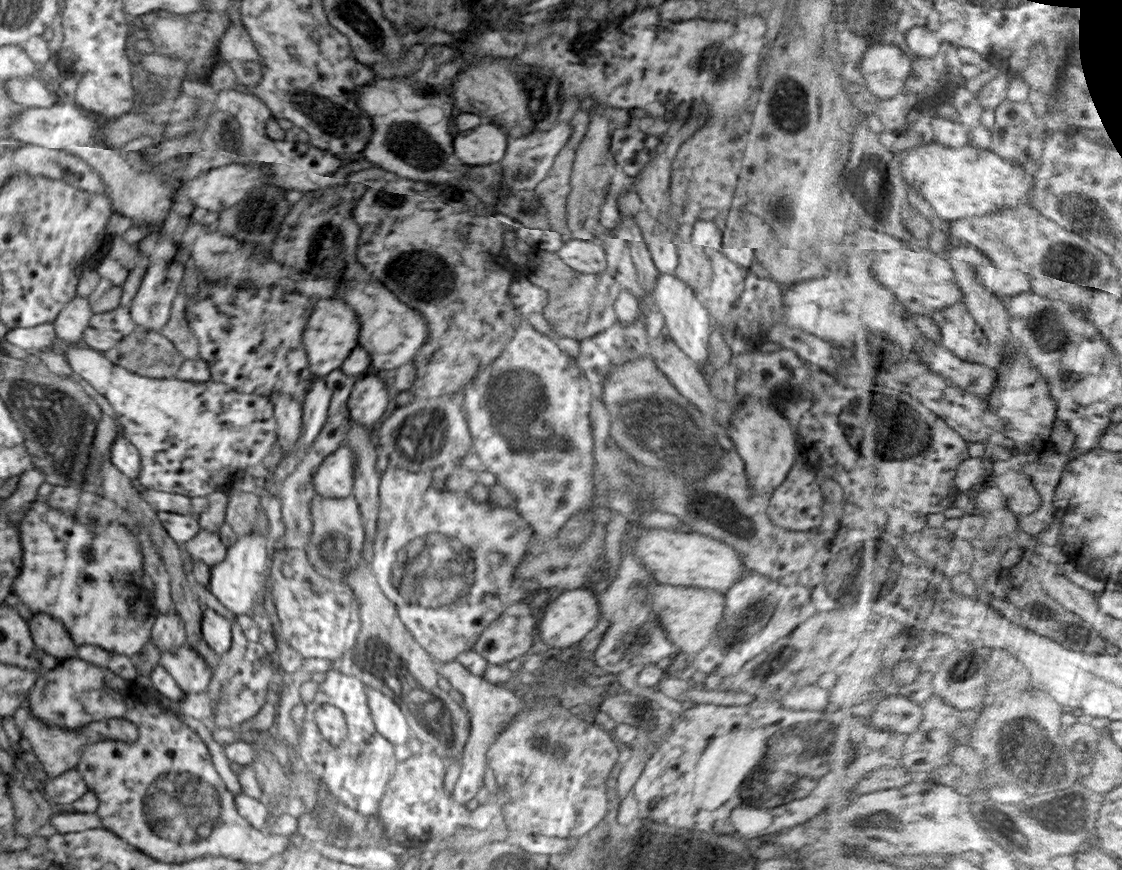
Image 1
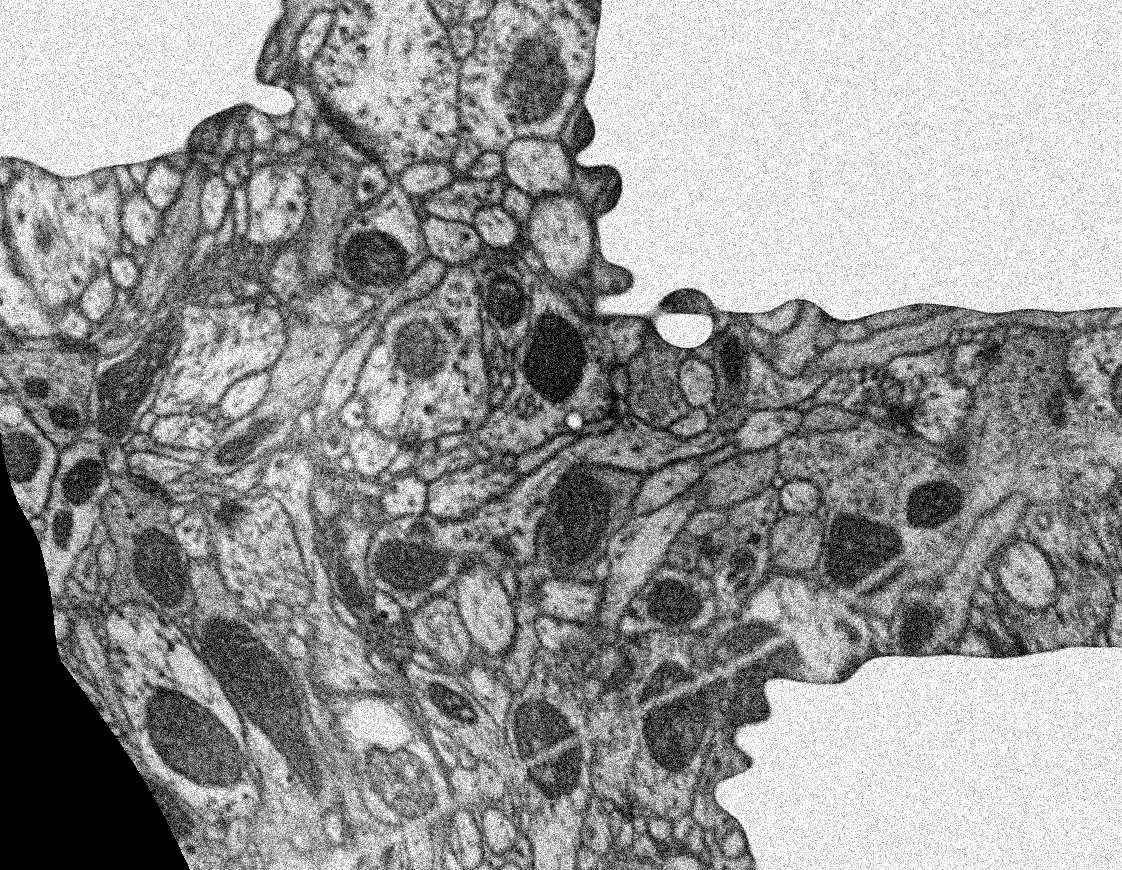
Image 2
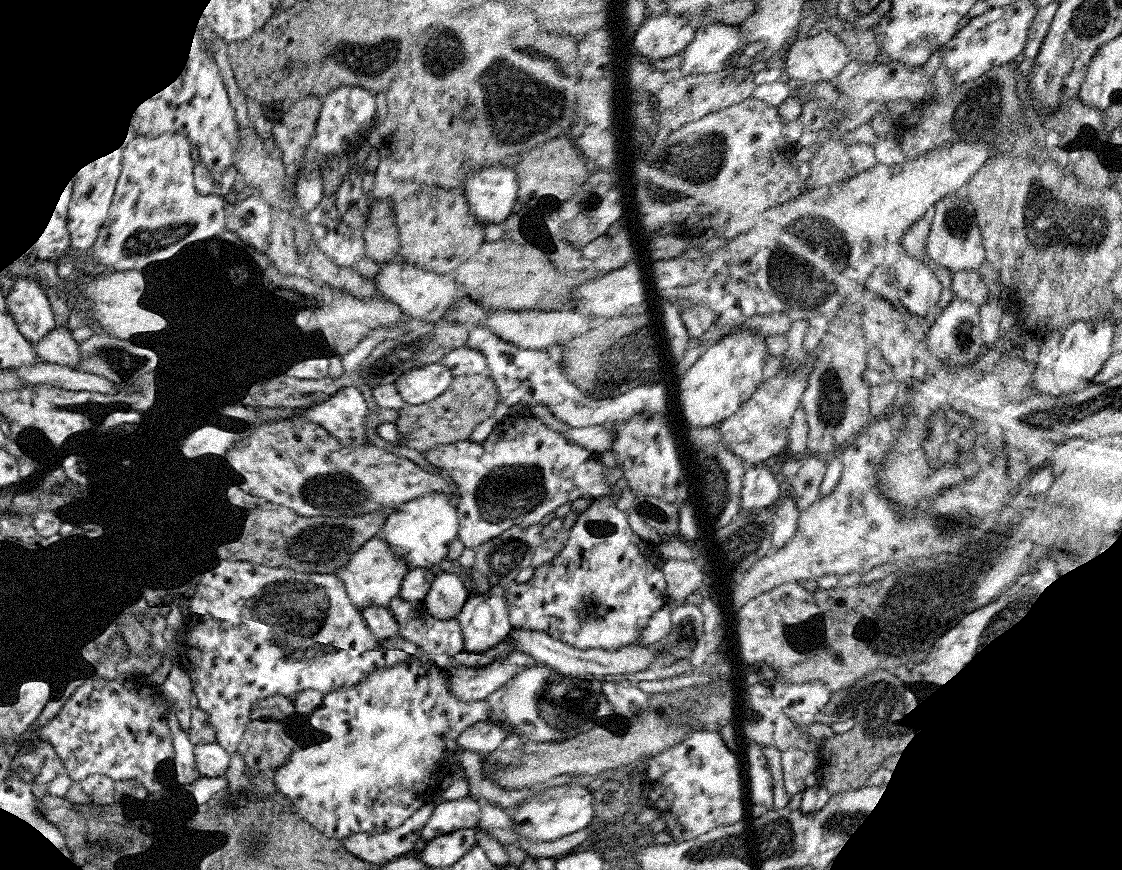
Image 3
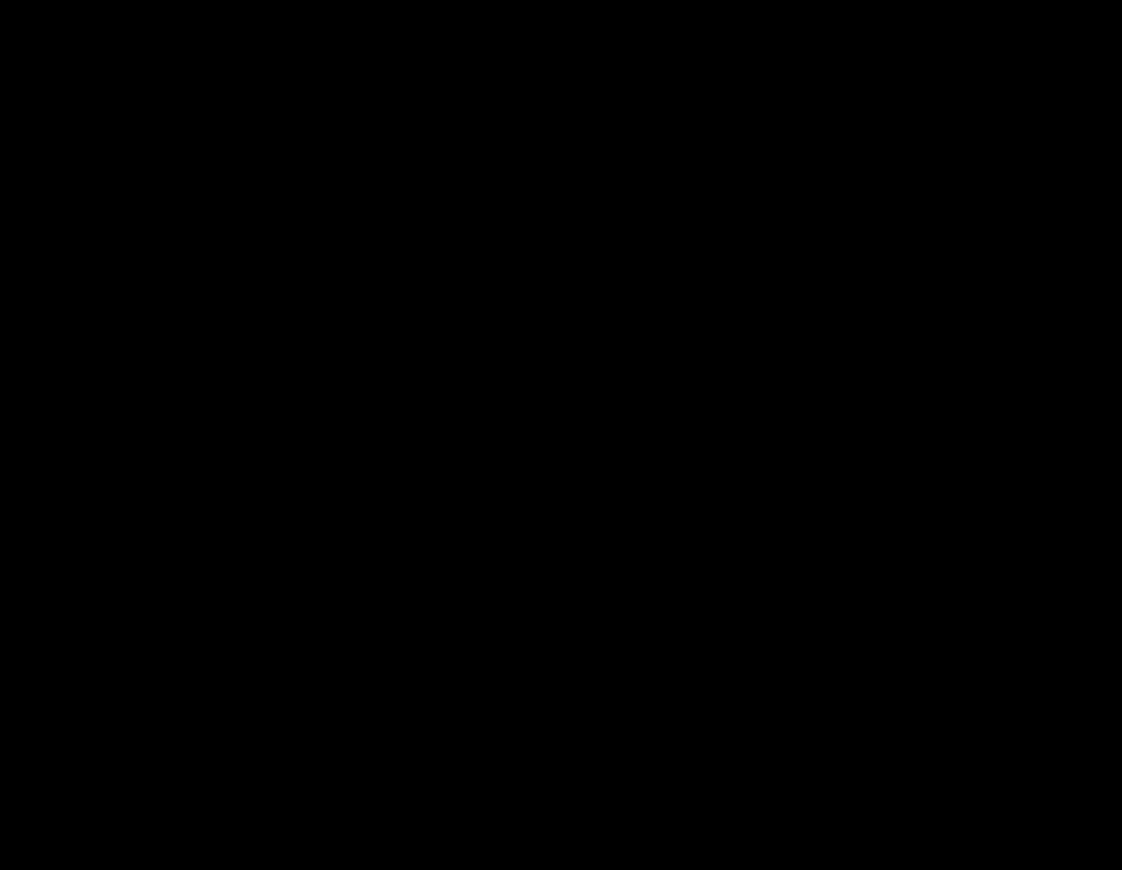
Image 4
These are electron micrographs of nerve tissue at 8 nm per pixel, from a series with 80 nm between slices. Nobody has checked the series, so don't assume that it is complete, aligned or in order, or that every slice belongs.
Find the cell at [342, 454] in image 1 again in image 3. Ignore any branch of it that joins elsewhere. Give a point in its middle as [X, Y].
[484, 621]

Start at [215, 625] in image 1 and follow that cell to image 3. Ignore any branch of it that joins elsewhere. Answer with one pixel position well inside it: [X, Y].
[580, 866]

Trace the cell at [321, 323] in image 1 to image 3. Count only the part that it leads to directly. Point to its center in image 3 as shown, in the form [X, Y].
[373, 575]

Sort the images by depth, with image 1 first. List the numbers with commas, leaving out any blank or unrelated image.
1, 2, 3

